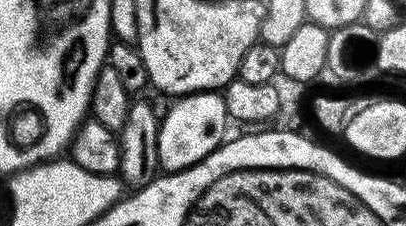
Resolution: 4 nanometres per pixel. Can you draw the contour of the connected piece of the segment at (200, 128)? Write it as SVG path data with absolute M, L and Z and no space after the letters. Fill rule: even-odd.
M194 92L177 98L173 103L160 119L157 137L158 164L168 173L183 171L199 163L221 146L226 137L226 123L230 121L225 98L219 92Z

